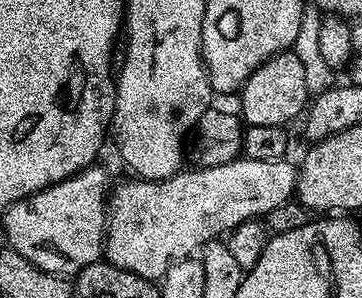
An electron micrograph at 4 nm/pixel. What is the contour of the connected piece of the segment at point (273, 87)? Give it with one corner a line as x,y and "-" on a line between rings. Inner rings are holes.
295,51
274,54
269,61
256,68
254,75
250,75
250,79
246,79
246,83
238,91
239,97
240,109
238,108
238,113
248,125
257,125
258,127
287,126
288,121
294,120
296,116
299,118
305,112
310,101
310,94
306,87
306,70
302,68
302,59
298,59

